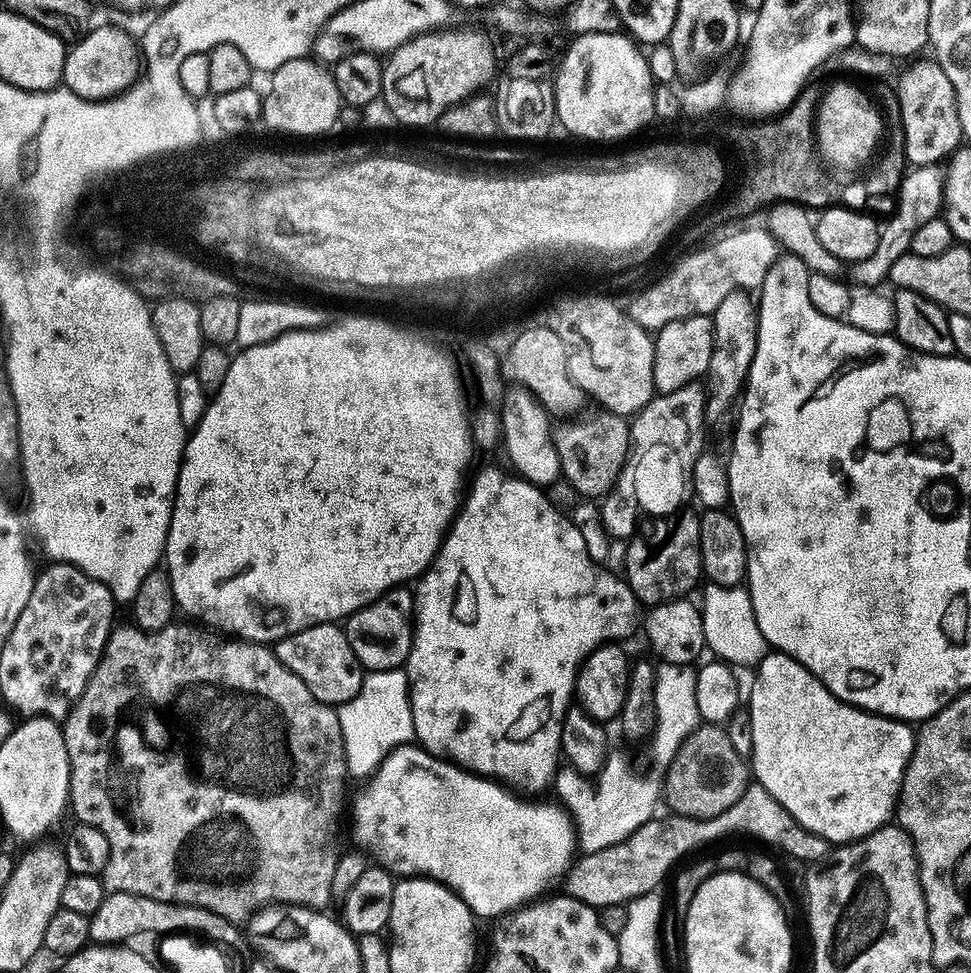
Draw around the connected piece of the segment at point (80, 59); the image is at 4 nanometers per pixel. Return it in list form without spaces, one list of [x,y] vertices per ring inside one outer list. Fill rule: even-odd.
[[[112,24],[93,27],[90,34],[75,41],[64,58],[63,87],[87,100],[110,100],[127,92],[142,72],[142,52],[138,40],[124,28]]]

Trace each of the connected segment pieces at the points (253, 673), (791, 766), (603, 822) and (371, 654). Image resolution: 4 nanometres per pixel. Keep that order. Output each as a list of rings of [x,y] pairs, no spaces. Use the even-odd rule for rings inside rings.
[[[173,622],[157,632],[144,632],[131,623],[128,623],[129,625],[124,624],[121,628],[120,625],[113,627],[112,633],[108,635],[108,641],[104,647],[104,656],[98,662],[90,682],[86,682],[86,690],[82,690],[82,694],[69,710],[68,717],[62,721],[66,754],[70,758],[70,782],[68,783],[70,812],[77,816],[75,819],[79,823],[102,830],[102,834],[106,834],[106,842],[110,842],[110,858],[106,862],[102,873],[105,893],[125,892],[126,894],[154,898],[158,902],[166,902],[167,904],[198,906],[202,910],[210,910],[214,914],[226,918],[231,924],[237,926],[247,922],[258,908],[262,908],[266,904],[300,904],[303,908],[327,909],[329,907],[327,904],[331,905],[333,903],[331,883],[338,859],[338,851],[336,852],[335,844],[336,823],[340,820],[340,811],[343,808],[345,811],[346,808],[346,800],[344,804],[344,780],[347,781],[349,779],[348,763],[346,762],[344,743],[342,742],[342,726],[338,726],[336,708],[333,705],[318,702],[314,698],[314,694],[310,694],[310,690],[306,690],[306,682],[302,682],[302,678],[298,678],[298,674],[290,674],[290,670],[286,670],[286,666],[282,666],[282,662],[278,662],[275,651],[271,647],[254,644],[251,640],[229,638],[227,635],[217,634],[207,627],[197,626],[192,622],[184,623],[188,624]]]
[[[772,650],[767,654],[756,668],[752,693],[746,696],[754,730],[750,772],[755,783],[765,788],[806,830],[818,834],[829,845],[849,844],[883,828],[893,819],[904,771],[916,745],[913,725],[855,708],[839,700],[802,662],[784,652]]]
[[[616,754],[609,755],[608,760],[604,763],[604,768],[595,777],[594,782],[570,767],[561,767],[556,773],[555,788],[557,796],[555,799],[572,818],[572,826],[576,830],[576,843],[581,853],[606,850],[606,846],[614,846],[630,834],[634,834],[634,830],[638,830],[638,826],[642,826],[648,820],[653,819],[655,812],[652,811],[655,810],[656,800],[658,804],[658,797],[662,792],[661,785],[657,781],[655,784],[652,780],[643,780],[642,777],[635,776],[632,773],[631,766]]]
[[[411,587],[391,588],[374,602],[362,606],[354,615],[348,617],[343,625],[346,638],[358,654],[358,662],[368,672],[381,672],[404,668],[412,649],[414,631],[414,592]]]

